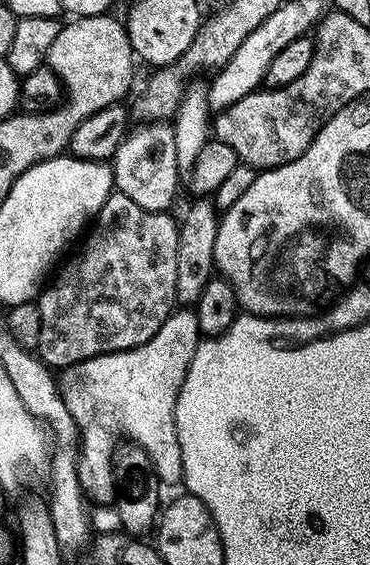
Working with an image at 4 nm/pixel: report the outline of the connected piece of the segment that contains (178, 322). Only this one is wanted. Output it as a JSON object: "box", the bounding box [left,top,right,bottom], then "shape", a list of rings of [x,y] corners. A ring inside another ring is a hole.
{"box":[59,306,201,505],"shape":[[[181,306],[174,309],[154,336],[137,349],[105,353],[60,371],[59,391],[76,423],[81,443],[83,461],[79,466],[79,483],[90,501],[110,505],[116,497],[111,468],[121,434],[146,452],[160,483],[177,484],[182,479],[183,461],[177,440],[175,408],[201,337],[194,309]]]}

